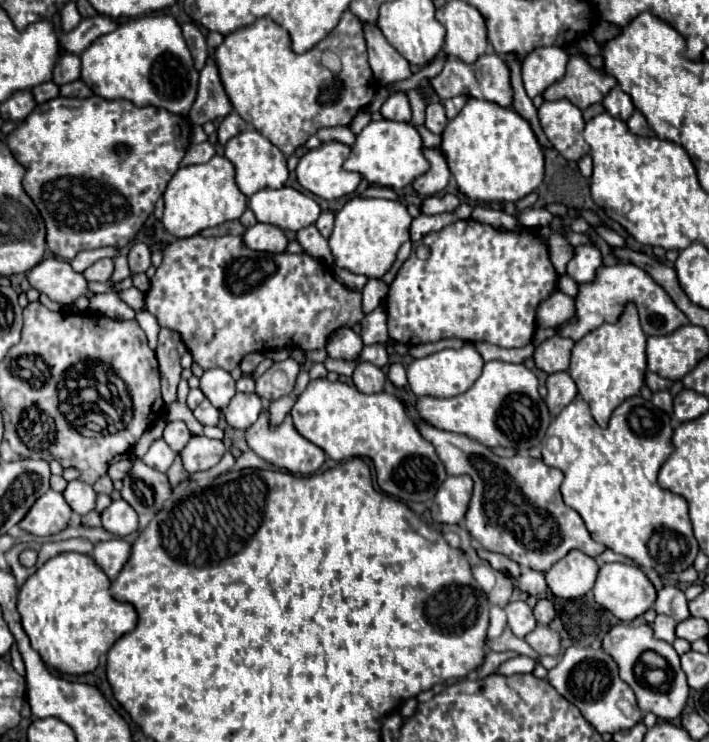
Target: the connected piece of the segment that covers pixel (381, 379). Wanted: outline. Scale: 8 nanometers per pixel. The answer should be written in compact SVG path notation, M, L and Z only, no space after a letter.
M359 363L353 373L353 383L361 393L381 393L385 383L385 373L373 363Z

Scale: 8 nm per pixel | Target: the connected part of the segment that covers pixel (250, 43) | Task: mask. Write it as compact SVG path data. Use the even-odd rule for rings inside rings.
M345 11L339 25L303 55L297 55L291 49L287 29L269 17L261 17L253 25L227 35L213 55L233 111L237 111L285 155L291 155L323 127L347 127L353 117L369 105L377 91L377 83L367 63L363 25L351 11ZM323 51L339 55L343 69L337 77L321 65Z

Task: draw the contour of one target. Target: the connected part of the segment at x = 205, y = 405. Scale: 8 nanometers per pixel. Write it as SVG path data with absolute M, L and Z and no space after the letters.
M209 399L199 403L197 409L193 411L193 415L201 425L217 425L219 423L219 409L215 409Z

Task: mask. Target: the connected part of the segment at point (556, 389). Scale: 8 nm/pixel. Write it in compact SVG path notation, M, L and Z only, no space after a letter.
M553 373L549 375L547 379L547 405L549 405L549 411L551 411L551 417L557 417L557 413L561 413L561 409L565 405L569 405L575 395L577 395L577 385L575 381L571 379L569 373Z

